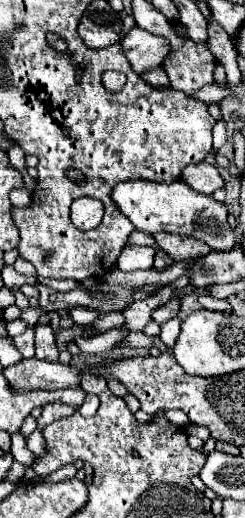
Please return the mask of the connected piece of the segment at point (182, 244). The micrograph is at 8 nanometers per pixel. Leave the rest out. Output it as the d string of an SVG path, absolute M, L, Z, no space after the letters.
M159 234L159 236L155 236L155 240L163 248L163 252L167 252L173 260L199 258L199 256L205 256L211 250L211 248L207 248L207 244L199 244L199 240L195 240L191 236Z

